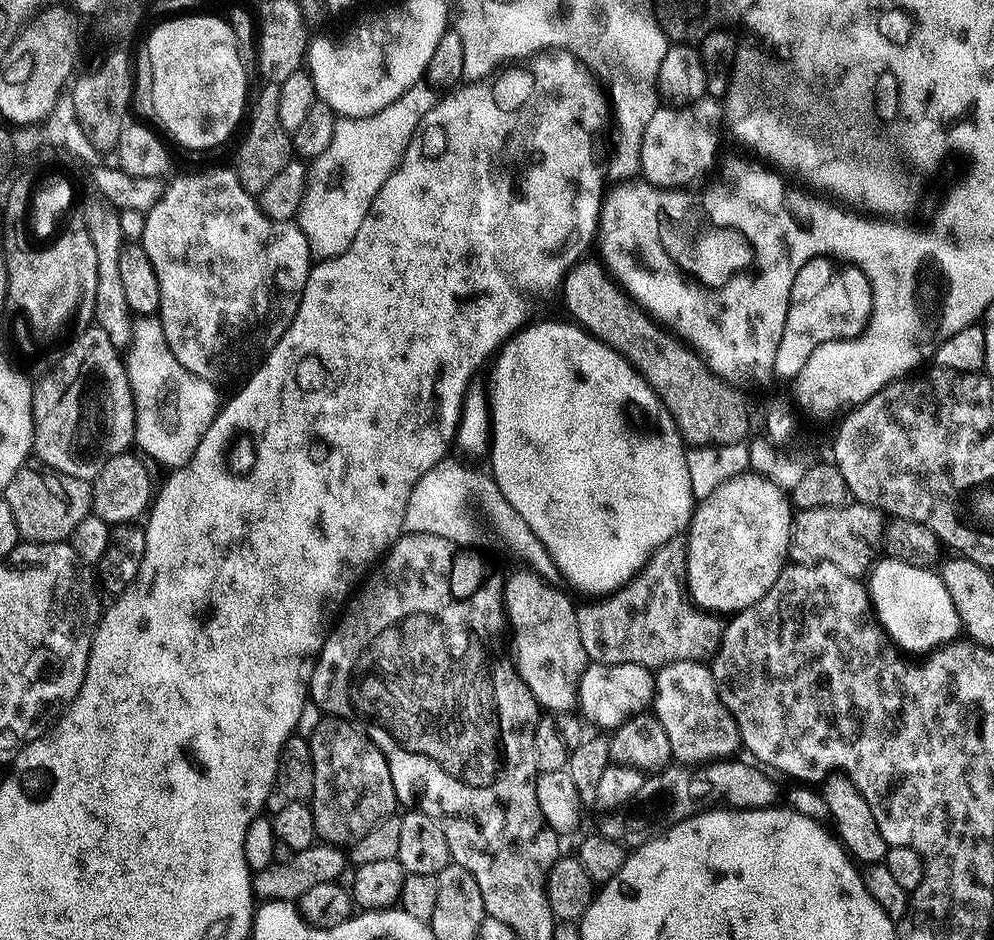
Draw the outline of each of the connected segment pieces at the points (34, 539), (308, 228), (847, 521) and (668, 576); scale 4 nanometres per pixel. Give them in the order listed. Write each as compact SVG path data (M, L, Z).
M31 466L18 469L14 478L10 478L8 485L2 489L2 498L10 506L16 528L25 541L34 544L59 544L71 537L74 526L78 526L78 522L82 522L82 518L90 515L92 510L91 483L78 482L73 487L74 497L68 504L55 494L36 469Z
M421 82L410 86L397 100L390 102L378 114L363 116L357 120L347 118L337 119L334 126L334 138L330 138L330 146L318 159L311 161L308 169L308 185L302 198L302 206L298 213L298 223L308 239L308 248L312 251L313 257L331 258L340 256L354 242L354 234L358 234L358 226L366 218L378 190L390 178L390 174L396 171L412 135L416 133L416 127L430 114L430 110L436 104L437 93L429 88L427 83Z
M848 502L838 508L801 508L795 513L792 521L792 545L788 548L788 554L795 563L833 564L838 566L838 570L860 578L877 563L884 546L885 529L885 513L868 504Z
M683 535L670 538L650 559L629 584L617 592L597 599L592 604L580 604L576 610L578 635L582 637L582 650L586 650L589 661L594 664L641 664L644 668L659 670L668 664L683 660L711 661L720 649L725 625L721 617L699 608L686 591L688 570L688 541Z

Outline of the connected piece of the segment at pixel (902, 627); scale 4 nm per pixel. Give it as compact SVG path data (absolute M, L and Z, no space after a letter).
M884 558L871 569L866 587L885 633L892 636L898 634L894 638L897 649L905 653L928 652L961 635L960 619L954 602L942 578L932 568L919 568L906 560Z

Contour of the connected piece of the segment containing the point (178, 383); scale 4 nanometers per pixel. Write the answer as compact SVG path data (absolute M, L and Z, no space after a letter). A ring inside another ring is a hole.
M137 317L131 325L129 343L128 353L130 354L126 358L126 374L134 394L136 406L134 436L141 448L139 451L146 452L152 459L170 466L169 468L184 467L192 460L194 450L198 448L198 442L205 436L206 430L219 412L220 401L218 402L218 394L215 390L217 387L206 379L190 374L182 366L170 350L169 344L166 343L164 331L157 317Z

